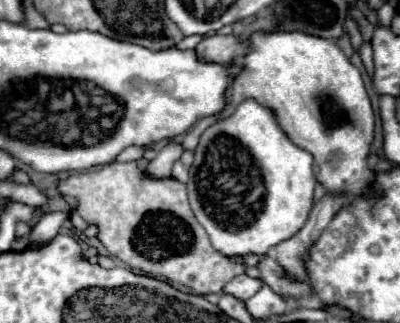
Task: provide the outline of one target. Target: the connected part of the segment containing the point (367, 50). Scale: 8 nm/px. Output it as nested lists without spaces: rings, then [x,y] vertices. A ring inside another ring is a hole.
[[[367,42],[361,46],[361,50],[359,50],[359,56],[361,56],[363,64],[365,64],[365,70],[367,70],[369,78],[373,78],[373,58],[371,58],[371,46],[369,46]]]

